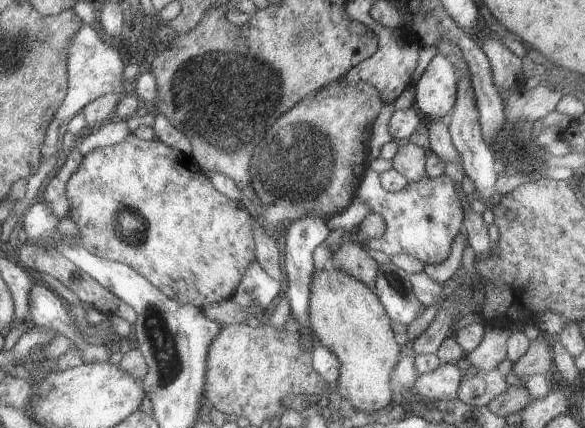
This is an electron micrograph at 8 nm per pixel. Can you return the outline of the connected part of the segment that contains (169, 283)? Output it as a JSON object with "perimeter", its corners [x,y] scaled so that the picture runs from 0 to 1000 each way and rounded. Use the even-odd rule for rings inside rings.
{"perimeter":[[[232,311],[222,315],[215,329],[195,339],[195,343],[181,343],[181,348],[164,348],[157,357],[150,357],[144,367],[144,381],[137,390],[137,400],[126,404],[126,414],[120,418],[120,470],[123,470],[123,493],[120,493],[120,507],[123,516],[137,530],[140,540],[140,572],[147,582],[154,582],[157,591],[178,600],[178,605],[188,605],[188,610],[198,610],[198,614],[215,614],[222,619],[226,629],[232,629],[239,643],[253,647],[253,657],[260,657],[270,675],[277,675],[287,694],[294,694],[297,703],[308,703],[308,708],[318,708],[318,713],[335,713],[338,722],[352,722],[356,713],[369,713],[369,708],[379,708],[379,703],[393,703],[403,680],[410,675],[414,657],[417,657],[417,643],[424,638],[427,619],[441,605],[438,600],[438,544],[434,544],[434,507],[427,507],[427,498],[400,465],[386,460],[383,451],[376,451],[376,442],[369,442],[369,432],[362,428],[359,409],[332,376],[328,362],[318,362],[270,325],[263,329],[246,329],[239,325]]]}

